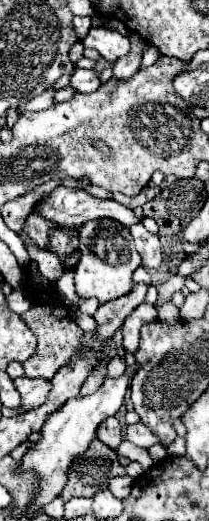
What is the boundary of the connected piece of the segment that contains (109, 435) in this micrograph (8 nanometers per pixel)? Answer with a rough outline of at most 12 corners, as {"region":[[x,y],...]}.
{"region":[[116,417],[104,419],[96,437],[116,449],[122,429]]}

